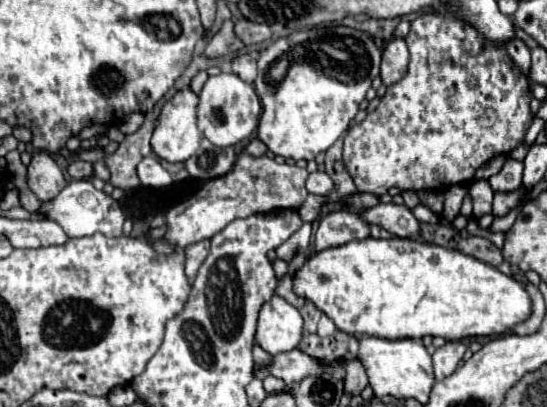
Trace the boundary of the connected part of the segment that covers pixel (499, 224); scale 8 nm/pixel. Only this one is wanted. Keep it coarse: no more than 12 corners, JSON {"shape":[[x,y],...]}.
{"shape":[[520,207],[504,217],[496,217],[490,225],[494,233],[506,231],[514,225]]}

